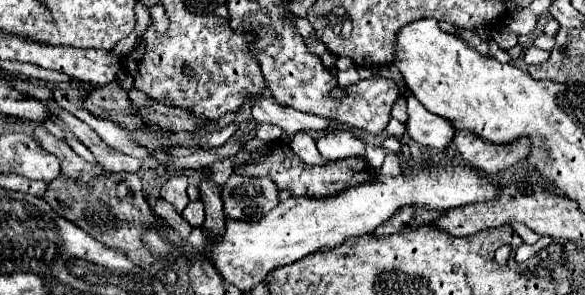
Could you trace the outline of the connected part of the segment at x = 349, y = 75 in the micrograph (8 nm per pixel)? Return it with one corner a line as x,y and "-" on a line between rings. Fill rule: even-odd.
352,65
352,67
346,69
346,71
338,71
338,73
336,73
336,81
338,81
338,85
342,85
342,87
348,87
348,85
356,83
358,79
360,79
360,75
358,75
356,65

